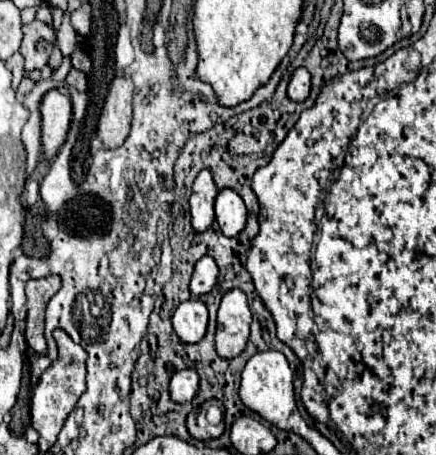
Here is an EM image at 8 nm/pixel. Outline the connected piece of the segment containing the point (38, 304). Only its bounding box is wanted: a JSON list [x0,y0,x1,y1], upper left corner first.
[25,274,61,354]

